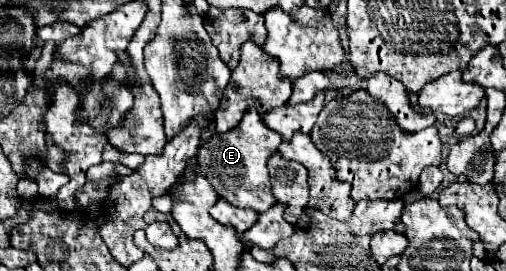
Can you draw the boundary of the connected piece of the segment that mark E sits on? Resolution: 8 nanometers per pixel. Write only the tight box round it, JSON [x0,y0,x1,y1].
[197,108,281,212]

